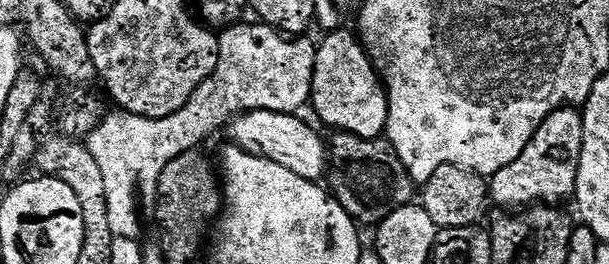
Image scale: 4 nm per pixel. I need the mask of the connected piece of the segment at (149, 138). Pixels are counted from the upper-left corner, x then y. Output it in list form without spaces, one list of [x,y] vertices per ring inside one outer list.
[[[266,24],[259,26],[230,25],[220,31],[219,60],[217,71],[193,93],[191,99],[179,108],[179,112],[161,119],[139,117],[129,111],[110,111],[102,123],[87,138],[86,146],[95,156],[106,186],[107,204],[111,232],[116,238],[136,241],[141,235],[141,220],[135,206],[135,192],[140,192],[149,200],[156,197],[158,180],[164,168],[176,156],[189,150],[198,149],[204,138],[209,138],[217,129],[224,127],[234,118],[249,114],[252,110],[266,110],[280,114],[297,114],[310,105],[313,96],[313,73],[317,59],[317,46],[308,42],[305,36],[286,36],[281,30]]]

